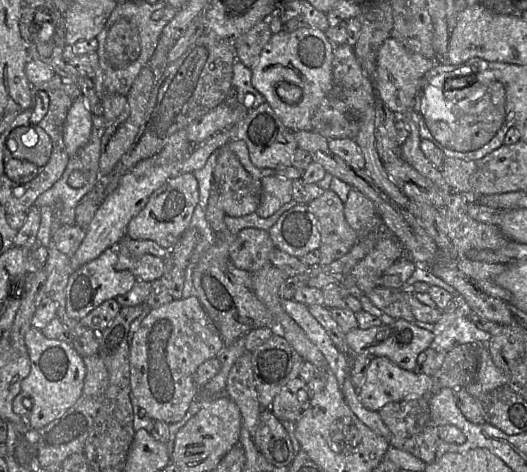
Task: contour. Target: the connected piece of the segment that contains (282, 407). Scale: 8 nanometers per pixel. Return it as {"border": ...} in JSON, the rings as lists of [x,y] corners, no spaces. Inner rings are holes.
{"border":[[[301,378],[288,382],[275,396],[270,411],[279,420],[296,423],[309,405],[308,387]]]}

